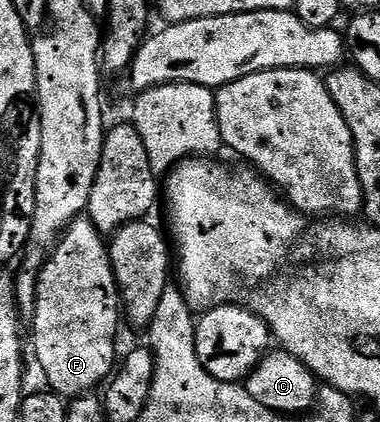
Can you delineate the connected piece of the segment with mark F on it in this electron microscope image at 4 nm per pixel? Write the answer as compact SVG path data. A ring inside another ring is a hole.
M90 220L72 221L59 238L58 245L43 262L38 275L33 324L35 324L35 357L39 360L39 369L43 372L44 379L51 384L48 385L50 392L58 393L64 399L90 394L99 384L102 386L112 376L117 365L115 336L119 333L119 321L121 325L121 302L119 284L115 282L115 272L111 270L108 242L95 232Z

